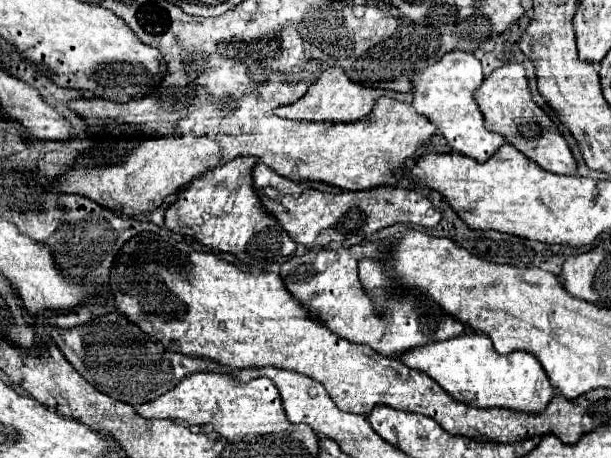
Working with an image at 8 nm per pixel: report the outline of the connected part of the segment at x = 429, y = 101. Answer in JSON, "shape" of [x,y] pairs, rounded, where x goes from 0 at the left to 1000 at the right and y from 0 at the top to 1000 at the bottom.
{"shape":[[[733,114],[723,122],[720,135],[710,144],[694,148],[691,157],[678,162],[678,223],[674,231],[694,249],[730,301],[736,323],[746,332],[776,345],[779,354],[795,354],[802,341],[815,332],[818,319],[828,314],[828,306],[818,301],[818,293],[809,293],[795,284],[792,253],[776,223],[776,201],[786,192],[792,166],[786,131],[776,118],[766,114]]]}

